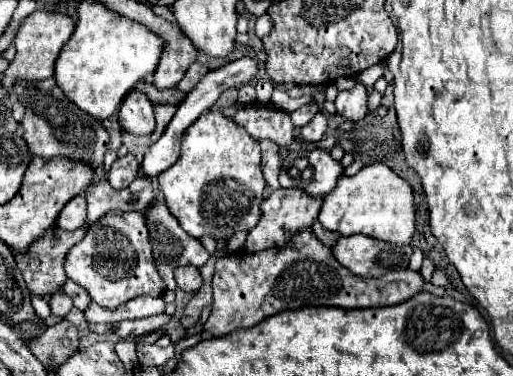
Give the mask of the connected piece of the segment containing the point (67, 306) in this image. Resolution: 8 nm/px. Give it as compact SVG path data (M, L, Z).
M57 293L57 295L53 295L53 299L49 301L49 305L51 305L51 313L53 313L53 315L65 317L65 315L71 311L73 301L71 301L71 297L67 297L65 293Z

